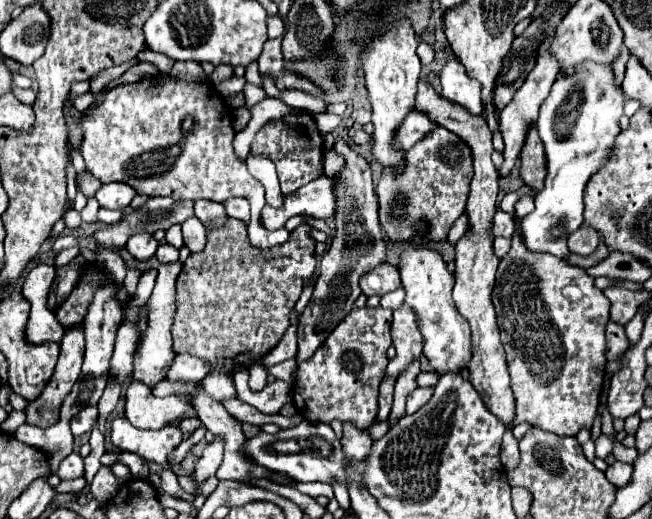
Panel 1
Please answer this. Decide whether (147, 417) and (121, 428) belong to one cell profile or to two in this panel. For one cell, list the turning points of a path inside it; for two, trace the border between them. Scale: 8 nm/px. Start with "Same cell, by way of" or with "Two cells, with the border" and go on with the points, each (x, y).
Two cells, with the border (125, 417), (136, 428), (146, 430), (160, 430), (160, 428), (165, 428), (169, 425), (177, 425)

